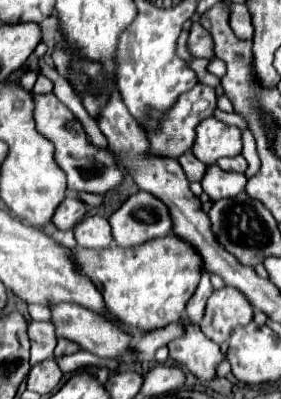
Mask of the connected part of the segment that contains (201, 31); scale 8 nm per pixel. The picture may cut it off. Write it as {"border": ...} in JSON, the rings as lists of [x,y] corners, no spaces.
{"border":[[[192,23],[190,27],[190,35],[188,35],[188,51],[194,59],[212,59],[214,57],[214,41],[212,35],[200,25],[200,23]]]}

